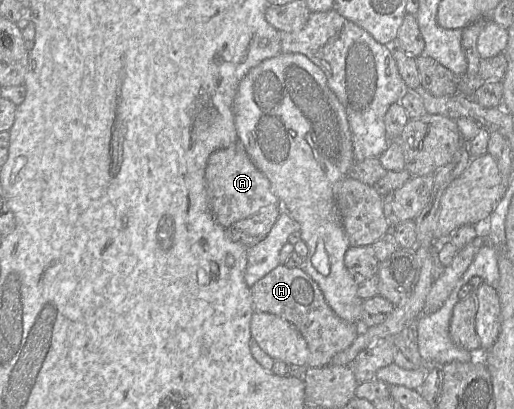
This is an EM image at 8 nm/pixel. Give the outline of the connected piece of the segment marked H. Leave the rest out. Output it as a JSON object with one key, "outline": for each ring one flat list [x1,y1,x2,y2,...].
{"outline":[[278,265,250,287,254,312,267,312,293,324,307,342,310,368,323,367,357,338,361,325,338,317,326,302,318,284,303,270]]}

